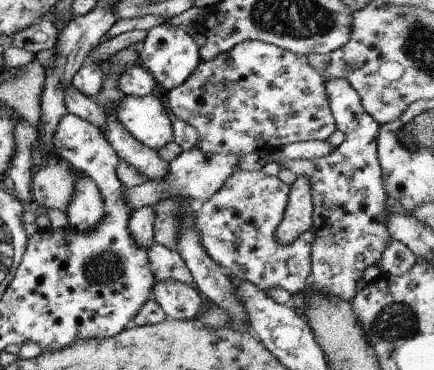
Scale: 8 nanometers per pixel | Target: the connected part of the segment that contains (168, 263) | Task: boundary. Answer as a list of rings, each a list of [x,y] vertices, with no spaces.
[[[154,242],[146,249],[146,255],[155,282],[176,281],[176,283],[192,285],[192,275],[180,255],[174,250],[166,249]]]

